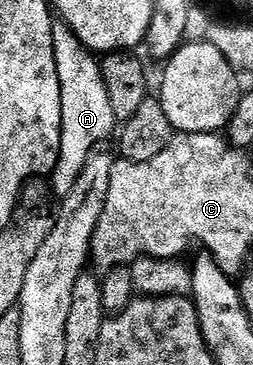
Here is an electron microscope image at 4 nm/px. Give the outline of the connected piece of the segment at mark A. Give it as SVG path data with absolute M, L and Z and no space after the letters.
M65 23L53 25L53 41L55 42L55 70L59 70L59 90L63 106L63 122L61 123L61 153L55 170L51 173L51 187L58 197L71 194L71 186L83 174L83 166L93 152L118 127L119 121L111 110L111 98L107 98L107 86L103 82L101 65L98 57L90 52L83 42Z

